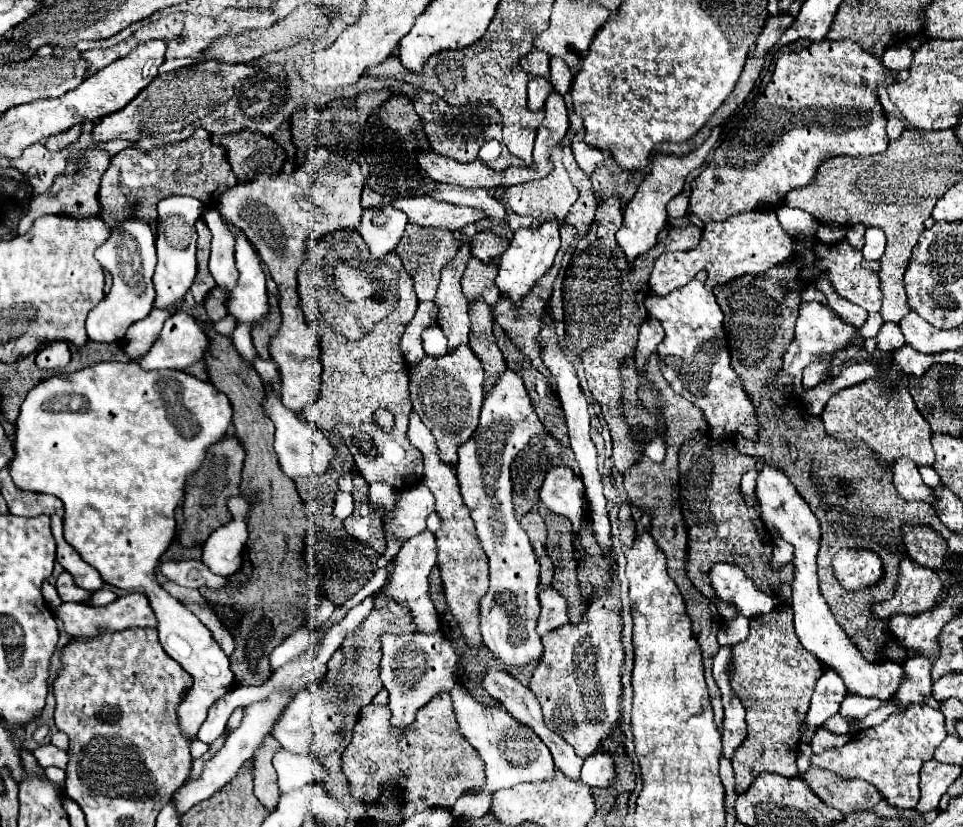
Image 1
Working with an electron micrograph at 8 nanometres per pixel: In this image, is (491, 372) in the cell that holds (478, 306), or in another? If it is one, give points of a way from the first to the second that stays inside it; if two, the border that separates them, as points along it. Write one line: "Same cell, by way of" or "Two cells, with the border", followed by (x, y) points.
Same cell, by way of (487, 355), (494, 368)

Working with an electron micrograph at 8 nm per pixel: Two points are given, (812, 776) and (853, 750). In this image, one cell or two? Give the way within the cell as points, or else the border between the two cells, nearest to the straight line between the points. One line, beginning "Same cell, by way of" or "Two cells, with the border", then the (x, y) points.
Two cells, with the border (810, 765), (828, 770), (830, 773), (835, 773), (838, 777), (844, 779), (863, 779), (873, 783), (877, 790), (882, 791), (884, 798)

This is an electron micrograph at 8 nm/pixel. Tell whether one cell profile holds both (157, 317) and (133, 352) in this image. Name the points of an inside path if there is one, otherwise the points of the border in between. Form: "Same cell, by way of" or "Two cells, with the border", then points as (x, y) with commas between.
Same cell, by way of (146, 337)

